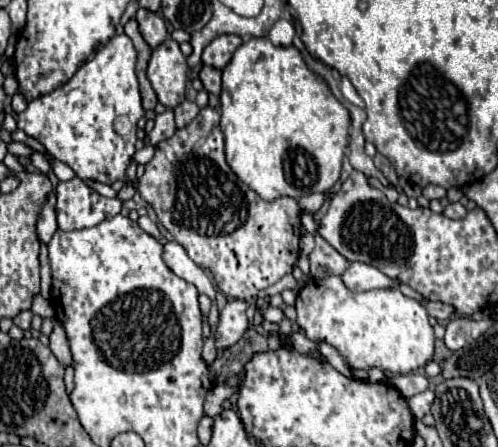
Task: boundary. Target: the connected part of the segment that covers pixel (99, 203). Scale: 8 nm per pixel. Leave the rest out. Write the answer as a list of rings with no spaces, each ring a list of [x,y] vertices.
[[[80,178],[60,182],[56,188],[58,196],[58,226],[62,230],[92,228],[98,222],[112,218],[120,212],[122,202],[118,198],[104,198],[88,188]]]

